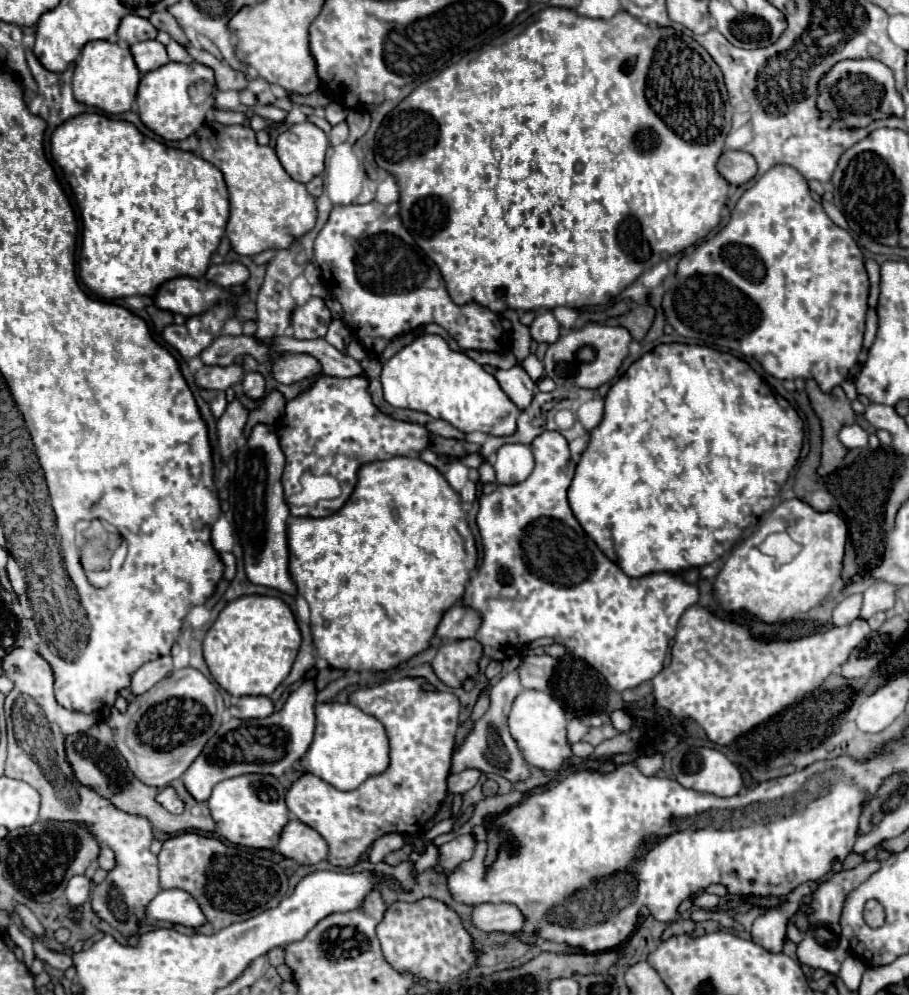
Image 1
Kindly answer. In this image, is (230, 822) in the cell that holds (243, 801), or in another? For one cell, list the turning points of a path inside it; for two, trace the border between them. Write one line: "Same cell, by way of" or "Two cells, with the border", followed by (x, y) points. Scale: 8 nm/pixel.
Same cell, by way of (229, 808)

